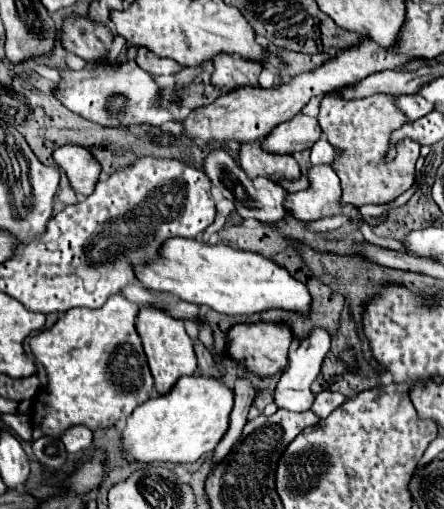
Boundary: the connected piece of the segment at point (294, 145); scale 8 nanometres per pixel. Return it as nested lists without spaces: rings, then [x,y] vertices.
[[[296,114],[292,120],[278,124],[262,142],[262,148],[274,154],[294,154],[306,148],[320,138],[320,126],[316,118],[306,114]]]

